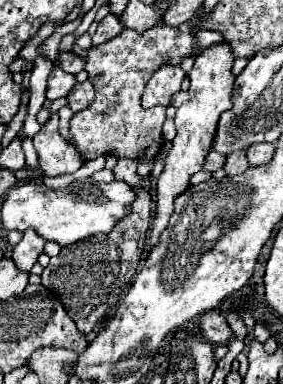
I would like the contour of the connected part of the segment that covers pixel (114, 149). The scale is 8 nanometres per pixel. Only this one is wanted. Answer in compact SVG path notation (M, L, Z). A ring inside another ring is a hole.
M160 24L144 34L136 34L134 30L124 28L116 38L112 38L110 42L104 42L102 46L94 46L90 50L82 50L76 44L72 46L72 50L76 54L88 58L86 72L96 88L94 102L86 110L80 110L72 116L70 130L68 130L70 138L74 140L76 148L82 152L82 156L86 160L92 160L98 156L116 156L116 158L130 158L136 162L152 162L158 156L158 152L162 148L162 124L166 119L166 107L158 105L144 110L141 106L144 86L150 80L152 72L156 72L158 66L178 64L184 56L192 54L192 46L194 46L194 32L192 32L190 24L180 24L180 26Z

